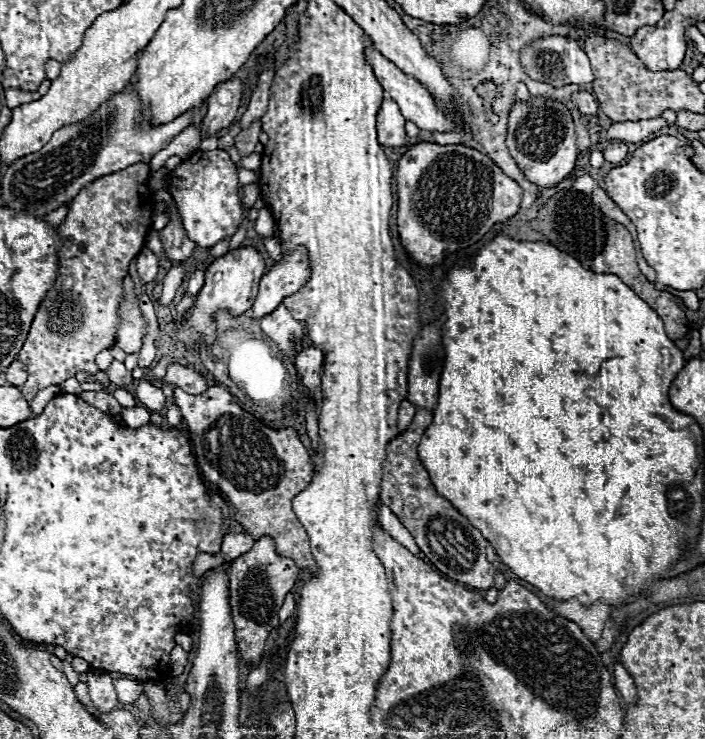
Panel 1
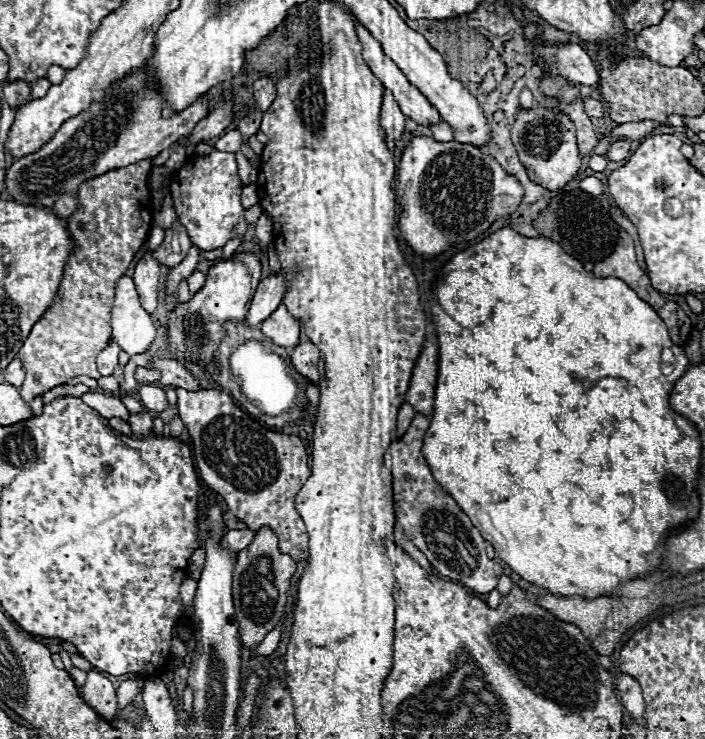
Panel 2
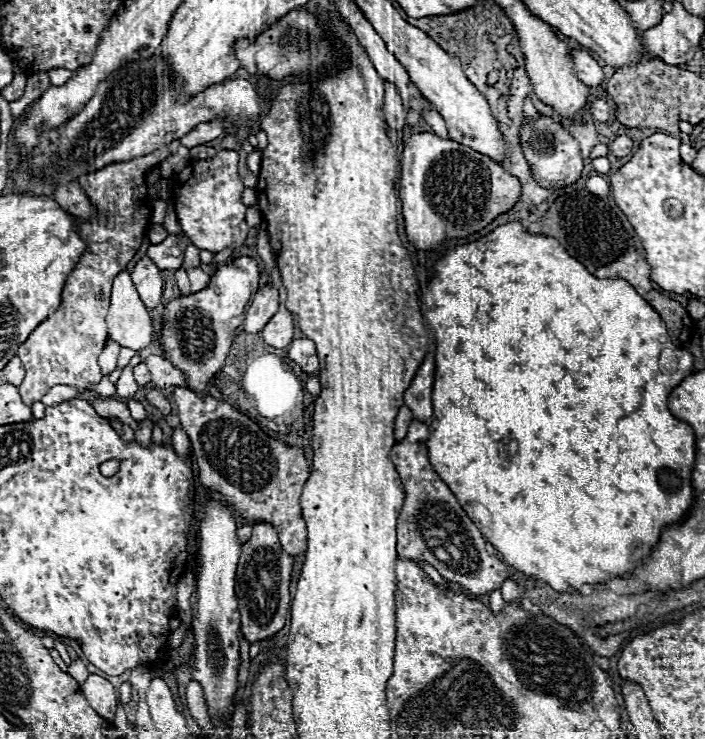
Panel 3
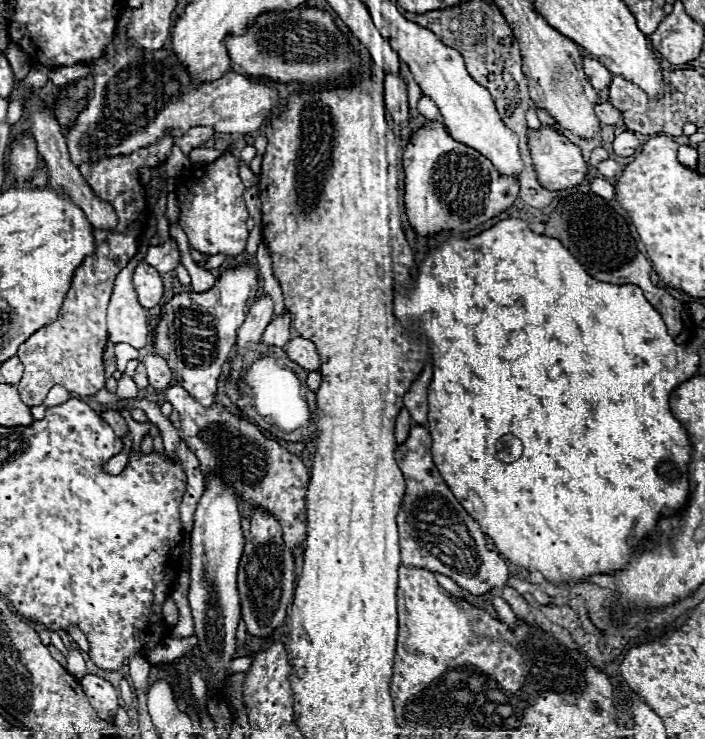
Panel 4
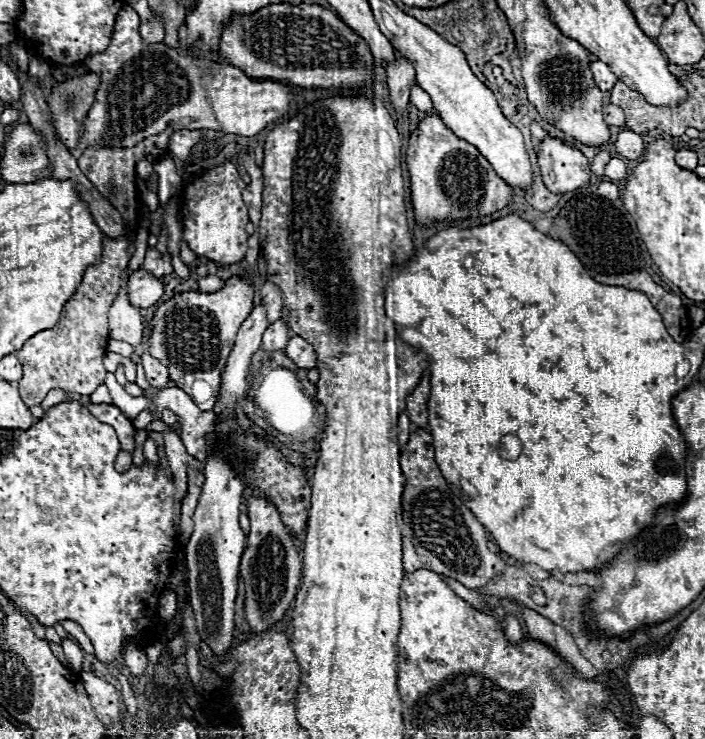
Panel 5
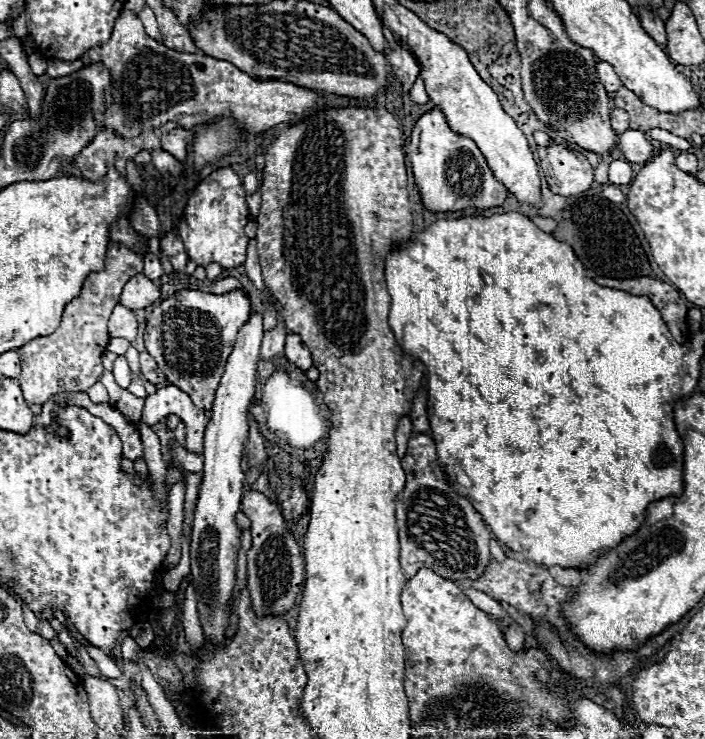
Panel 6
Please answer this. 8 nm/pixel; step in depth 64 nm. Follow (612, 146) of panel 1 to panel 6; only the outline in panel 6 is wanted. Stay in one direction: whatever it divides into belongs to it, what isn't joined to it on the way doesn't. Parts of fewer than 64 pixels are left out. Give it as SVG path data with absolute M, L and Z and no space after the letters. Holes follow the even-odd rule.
M640 130L622 132L618 148L626 156L626 160L632 164L646 164L656 152L656 146L652 142L648 142Z

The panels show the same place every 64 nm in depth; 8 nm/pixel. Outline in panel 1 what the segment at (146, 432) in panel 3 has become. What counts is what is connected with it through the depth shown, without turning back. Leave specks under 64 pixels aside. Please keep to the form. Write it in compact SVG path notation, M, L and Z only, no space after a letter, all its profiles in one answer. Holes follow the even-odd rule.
M132 406L132 408L122 408L122 420L130 428L140 428L150 422L150 412L142 406Z

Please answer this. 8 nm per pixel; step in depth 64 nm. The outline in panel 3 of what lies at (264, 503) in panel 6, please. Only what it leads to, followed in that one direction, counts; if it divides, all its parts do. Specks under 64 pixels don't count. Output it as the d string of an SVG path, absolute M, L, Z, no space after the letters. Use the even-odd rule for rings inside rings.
M254 524L252 538L242 546L240 562L236 570L236 598L242 618L242 634L252 644L278 632L288 616L290 608L290 578L294 558L282 552L278 534L272 524Z

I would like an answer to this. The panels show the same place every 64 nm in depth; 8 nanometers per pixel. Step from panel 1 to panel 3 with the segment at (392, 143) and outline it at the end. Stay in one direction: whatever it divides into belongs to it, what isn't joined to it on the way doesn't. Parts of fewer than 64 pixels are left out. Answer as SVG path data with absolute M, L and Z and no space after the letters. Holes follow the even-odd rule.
M386 82L386 98L384 98L384 120L390 128L390 132L400 132L404 128L406 110L402 106L402 98L396 92L394 84Z

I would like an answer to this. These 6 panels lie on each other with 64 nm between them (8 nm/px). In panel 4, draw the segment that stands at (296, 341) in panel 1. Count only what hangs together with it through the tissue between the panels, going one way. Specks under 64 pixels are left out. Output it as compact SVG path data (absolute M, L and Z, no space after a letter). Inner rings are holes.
M280 314L274 316L272 322L268 324L268 328L262 334L262 342L268 346L276 346L276 348L284 348L290 342L290 316L288 314Z

